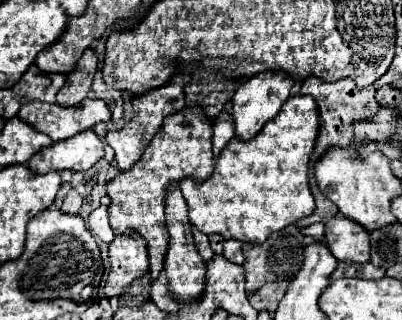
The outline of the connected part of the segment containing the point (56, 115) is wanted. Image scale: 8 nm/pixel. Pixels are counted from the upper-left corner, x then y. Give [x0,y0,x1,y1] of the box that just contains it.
[18,99,110,141]

